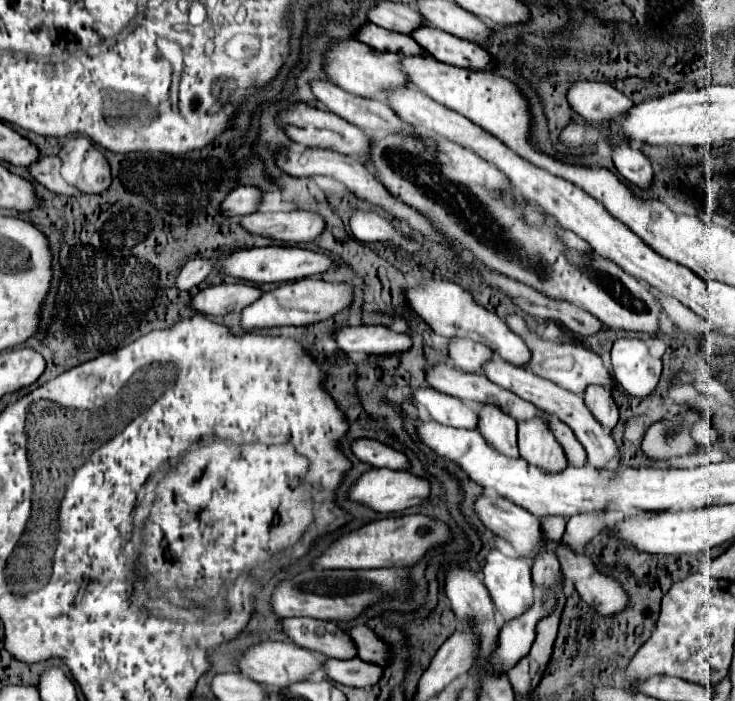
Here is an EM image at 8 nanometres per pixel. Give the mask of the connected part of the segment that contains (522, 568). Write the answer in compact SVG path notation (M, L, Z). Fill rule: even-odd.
M493 548L483 566L483 582L505 622L523 614L533 602L533 580L525 558L511 558Z

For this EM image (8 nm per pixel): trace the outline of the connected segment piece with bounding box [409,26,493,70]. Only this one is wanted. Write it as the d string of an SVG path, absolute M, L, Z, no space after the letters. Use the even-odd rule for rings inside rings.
M419 26L409 34L433 58L461 68L491 68L493 58L475 42L461 40L431 26Z

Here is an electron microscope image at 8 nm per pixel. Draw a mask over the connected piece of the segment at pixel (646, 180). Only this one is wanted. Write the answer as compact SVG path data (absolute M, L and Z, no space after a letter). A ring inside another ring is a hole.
M617 138L611 142L613 146L613 162L617 172L633 186L641 188L641 190L649 190L651 182L653 182L653 170L651 170L651 162L639 152L633 150L625 140Z

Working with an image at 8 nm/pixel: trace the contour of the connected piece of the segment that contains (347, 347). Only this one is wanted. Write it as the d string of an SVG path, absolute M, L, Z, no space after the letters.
M341 326L333 330L333 340L337 348L345 354L391 354L403 352L411 344L409 336L393 332L385 326Z

